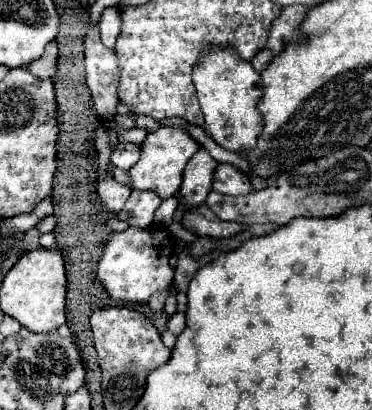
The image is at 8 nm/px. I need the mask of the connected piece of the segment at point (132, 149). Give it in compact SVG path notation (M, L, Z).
M118 144L112 152L110 162L120 170L130 170L140 158L140 146L136 144Z

